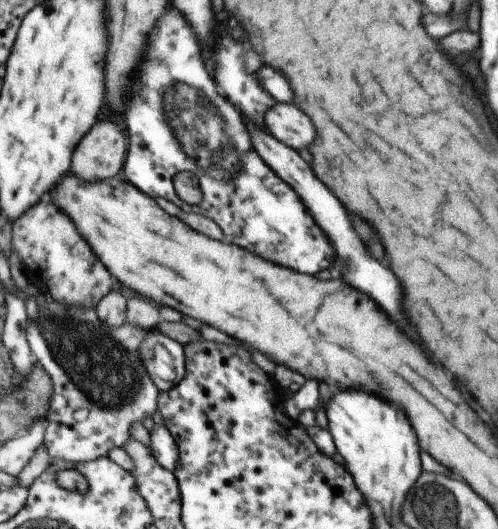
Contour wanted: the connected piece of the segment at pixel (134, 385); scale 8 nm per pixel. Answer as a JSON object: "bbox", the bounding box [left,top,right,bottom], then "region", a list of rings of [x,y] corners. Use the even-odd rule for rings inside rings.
{"bbox":[25,300,161,463],"region":[[[48,300],[45,310],[39,309],[39,320],[35,324],[28,321],[25,342],[30,344],[39,366],[50,375],[51,380],[55,380],[55,400],[50,400],[49,404],[51,416],[45,418],[44,445],[50,462],[61,459],[86,463],[107,457],[114,448],[124,448],[124,444],[133,436],[135,423],[141,423],[143,418],[158,410],[161,391],[150,379],[138,352],[148,332],[127,322],[117,328],[107,326],[94,309],[68,307],[53,300]]]}

